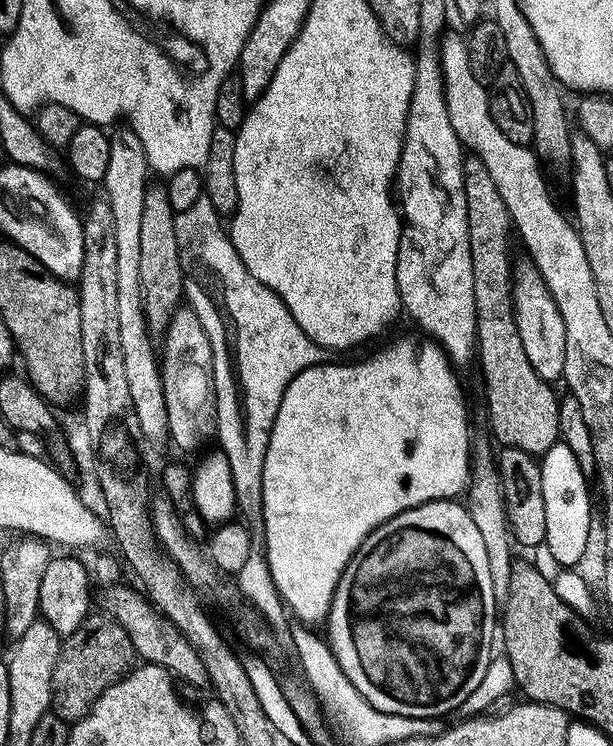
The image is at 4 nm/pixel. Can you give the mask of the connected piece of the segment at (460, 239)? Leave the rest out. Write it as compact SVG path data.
M435 51L415 53L414 63L414 90L404 145L400 163L394 169L394 196L402 221L396 285L406 316L408 312L421 328L419 331L438 344L457 369L463 370L477 355L474 262L470 262L464 189L466 149L454 134L454 126L450 126L439 55Z

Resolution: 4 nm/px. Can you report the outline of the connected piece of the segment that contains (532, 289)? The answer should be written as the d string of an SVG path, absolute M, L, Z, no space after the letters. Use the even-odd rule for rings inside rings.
M527 258L517 259L512 270L512 305L518 334L526 349L526 359L534 366L534 374L549 382L559 381L566 366L566 322L558 314L558 306L542 274Z

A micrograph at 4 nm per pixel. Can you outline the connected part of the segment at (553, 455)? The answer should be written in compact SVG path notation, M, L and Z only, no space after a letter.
M562 442L550 446L540 460L542 474L542 498L546 501L546 538L550 551L561 566L575 566L585 549L589 535L590 520L594 515L592 496L588 493L589 477L582 474L578 458L570 451L570 446Z

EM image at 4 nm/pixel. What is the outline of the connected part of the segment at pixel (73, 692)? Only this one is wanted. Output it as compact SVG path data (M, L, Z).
M89 614L78 630L63 637L58 662L52 671L51 711L69 722L82 719L118 677L128 675L137 660L130 634L126 634L118 621L107 614Z

